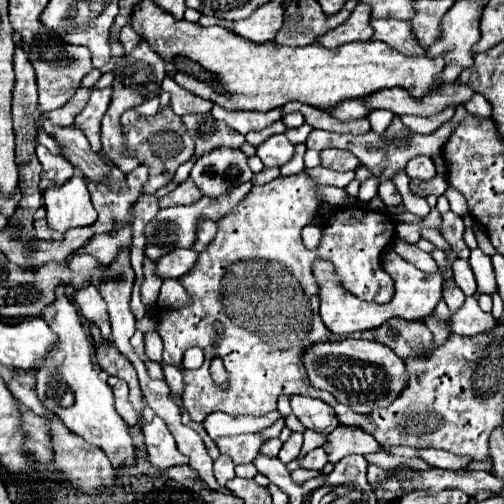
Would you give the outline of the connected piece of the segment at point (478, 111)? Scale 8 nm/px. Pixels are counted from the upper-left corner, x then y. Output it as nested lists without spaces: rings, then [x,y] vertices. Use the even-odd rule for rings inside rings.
[[[474,93],[470,97],[470,101],[464,103],[464,107],[468,109],[468,113],[478,115],[478,117],[490,117],[490,109],[492,109],[492,107],[488,107],[488,101],[480,93]]]

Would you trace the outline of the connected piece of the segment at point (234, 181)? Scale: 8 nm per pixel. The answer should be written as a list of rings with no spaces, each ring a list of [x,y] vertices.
[[[216,147],[196,161],[190,177],[208,197],[226,193],[232,185],[240,185],[252,179],[252,171],[246,163],[246,155],[240,149]]]

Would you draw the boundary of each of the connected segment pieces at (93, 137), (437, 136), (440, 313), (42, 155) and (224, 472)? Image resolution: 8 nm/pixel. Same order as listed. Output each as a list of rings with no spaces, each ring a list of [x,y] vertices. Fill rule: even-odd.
[[[106,87],[106,89],[94,89],[86,107],[76,115],[76,121],[74,121],[74,127],[80,129],[86,139],[90,141],[90,147],[100,153],[102,151],[102,143],[100,143],[100,121],[110,105],[110,99],[112,99],[112,89]]]
[[[460,105],[460,107],[456,107],[454,119],[450,119],[448,123],[444,123],[436,133],[432,133],[432,135],[412,133],[408,141],[392,141],[392,143],[386,143],[386,141],[382,139],[382,135],[378,135],[378,133],[374,133],[374,131],[368,131],[368,133],[364,133],[364,135],[340,135],[340,133],[316,131],[316,129],[314,129],[314,131],[308,135],[308,139],[306,139],[306,147],[308,147],[308,149],[316,149],[316,151],[324,151],[324,149],[328,149],[328,147],[352,151],[352,153],[360,159],[360,163],[362,163],[364,167],[368,167],[368,169],[374,173],[374,177],[380,179],[378,183],[382,183],[382,181],[392,179],[398,171],[402,171],[402,169],[406,167],[406,163],[408,163],[412,157],[438,153],[438,151],[444,147],[444,141],[450,137],[452,129],[464,119],[464,115],[466,115],[466,109]]]
[[[440,299],[440,303],[438,303],[438,307],[434,309],[434,313],[432,313],[436,319],[440,319],[440,321],[444,321],[446,323],[446,327],[448,327],[448,333],[452,333],[450,331],[450,309],[448,309],[448,305],[444,303],[444,299]]]
[[[42,145],[36,147],[36,155],[44,167],[42,171],[42,181],[40,181],[40,189],[42,193],[46,189],[52,189],[52,187],[60,187],[64,185],[72,173],[74,173],[74,167],[64,159],[64,157],[56,157],[52,155],[48,149],[44,149]]]
[[[220,455],[214,461],[214,477],[220,485],[226,485],[226,481],[230,481],[234,477],[234,463],[228,455]]]

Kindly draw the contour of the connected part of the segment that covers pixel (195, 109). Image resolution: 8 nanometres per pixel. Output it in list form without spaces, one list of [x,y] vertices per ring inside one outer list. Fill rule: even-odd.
[[[170,77],[164,79],[162,89],[172,95],[172,99],[170,99],[172,111],[174,111],[176,115],[180,115],[180,117],[182,117],[182,115],[188,115],[188,113],[208,113],[208,111],[212,109],[212,105],[210,105],[208,99],[196,97],[194,93],[186,91],[186,89],[180,87],[176,81],[172,81]]]

